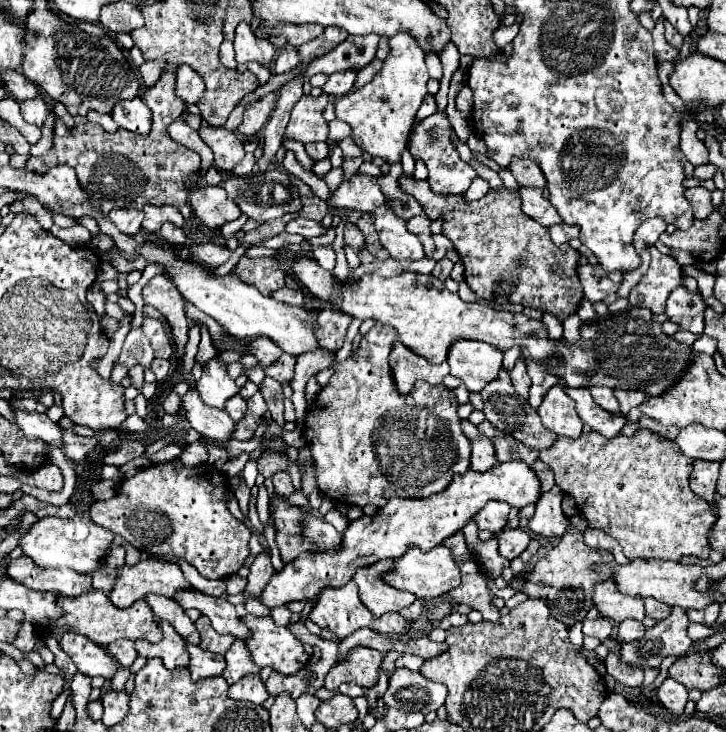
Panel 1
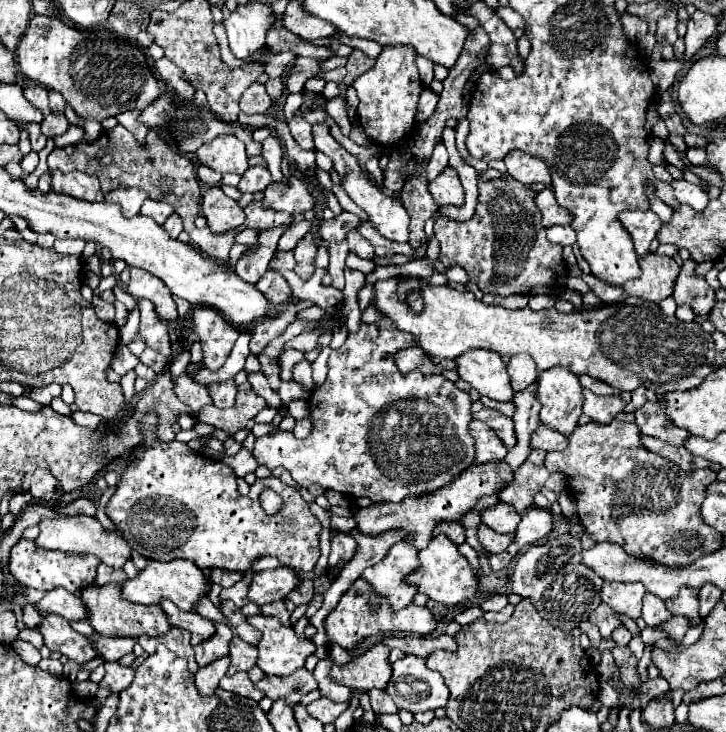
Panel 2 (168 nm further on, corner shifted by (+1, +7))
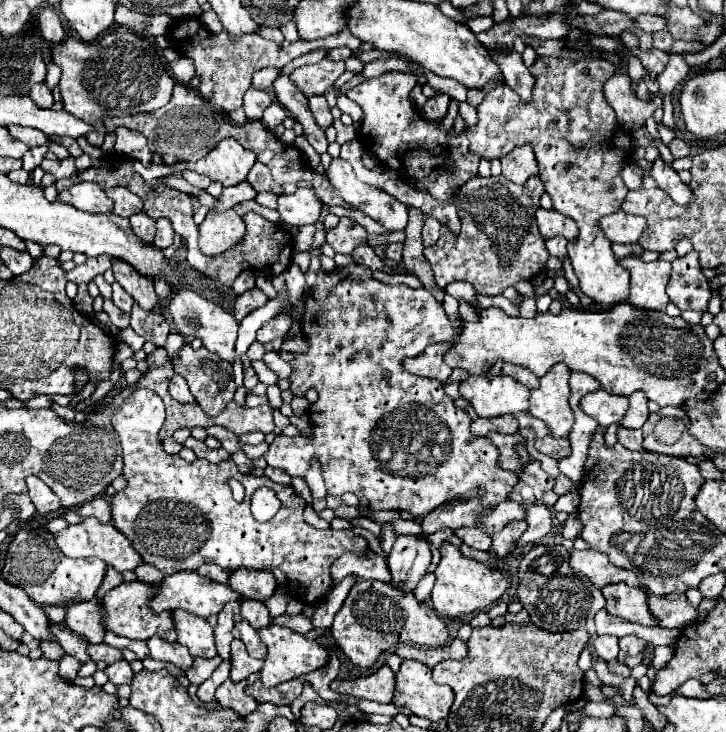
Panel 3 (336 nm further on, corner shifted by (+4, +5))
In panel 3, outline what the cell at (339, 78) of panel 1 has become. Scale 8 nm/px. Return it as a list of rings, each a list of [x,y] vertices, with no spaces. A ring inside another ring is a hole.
[[[324,58],[318,64],[306,64],[296,68],[290,74],[290,80],[298,84],[298,88],[306,94],[306,96],[318,96],[324,94],[330,86],[334,86],[336,78],[344,72],[344,62],[332,62],[328,58]]]

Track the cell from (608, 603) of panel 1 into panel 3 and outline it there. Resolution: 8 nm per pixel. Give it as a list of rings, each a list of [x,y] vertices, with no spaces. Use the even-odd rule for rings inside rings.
[[[610,584],[602,588],[606,598],[606,612],[628,622],[638,622],[642,626],[658,626],[658,620],[650,616],[648,594],[642,588],[632,588],[626,584]]]

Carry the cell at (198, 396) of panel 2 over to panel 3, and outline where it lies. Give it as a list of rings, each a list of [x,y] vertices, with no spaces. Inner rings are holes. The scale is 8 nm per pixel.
[[[174,374],[170,380],[170,396],[182,404],[194,402],[194,396],[188,390],[188,382],[180,374]]]

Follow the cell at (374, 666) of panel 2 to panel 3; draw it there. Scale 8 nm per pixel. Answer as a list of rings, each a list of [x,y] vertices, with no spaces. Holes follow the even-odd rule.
[[[382,666],[376,674],[366,676],[366,678],[356,678],[356,680],[334,680],[330,688],[338,694],[346,696],[356,696],[356,698],[366,698],[374,700],[380,704],[392,704],[394,698],[394,672],[388,666]]]

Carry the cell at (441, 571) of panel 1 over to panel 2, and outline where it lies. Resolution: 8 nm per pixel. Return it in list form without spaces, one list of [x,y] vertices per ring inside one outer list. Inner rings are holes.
[[[445,534],[435,536],[425,550],[419,552],[419,566],[415,572],[405,576],[405,584],[415,586],[417,592],[425,594],[427,598],[441,602],[441,604],[459,604],[467,598],[473,598],[477,590],[477,576],[471,572],[471,566],[467,558],[463,558],[457,550],[457,544],[453,544]]]

